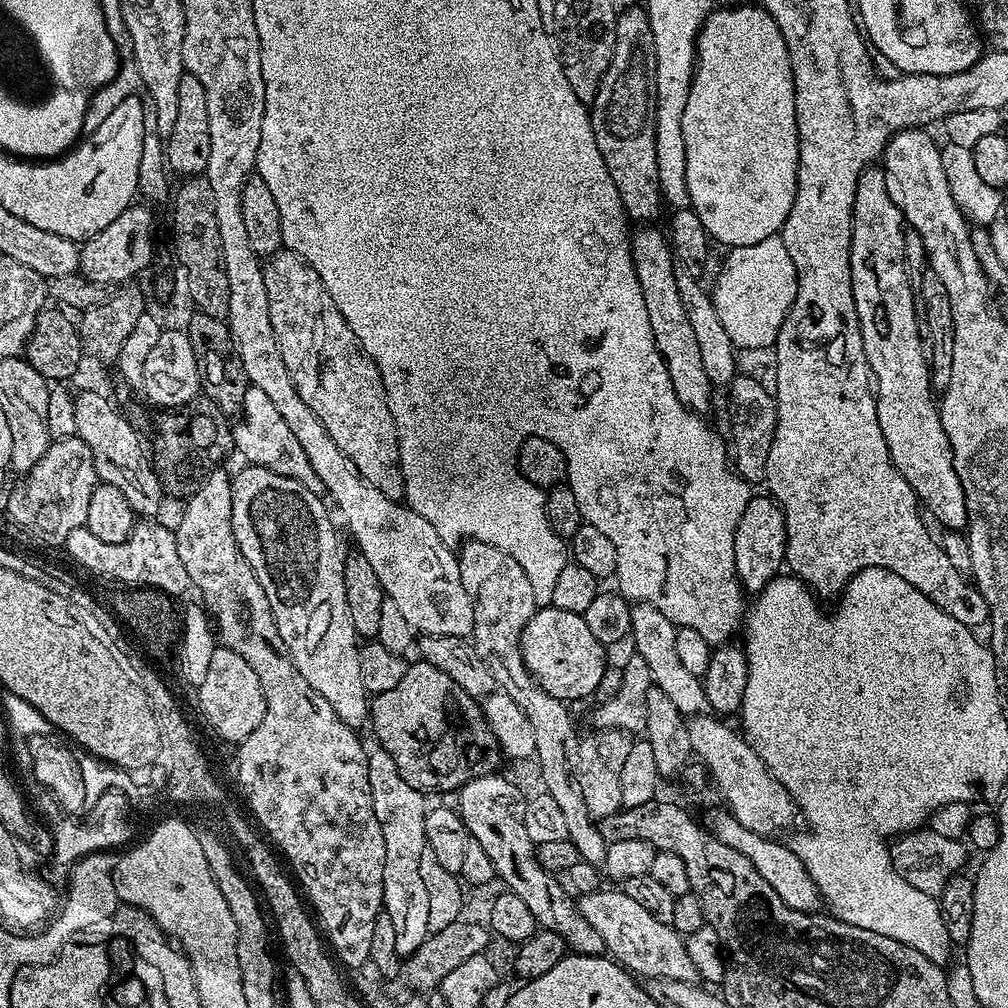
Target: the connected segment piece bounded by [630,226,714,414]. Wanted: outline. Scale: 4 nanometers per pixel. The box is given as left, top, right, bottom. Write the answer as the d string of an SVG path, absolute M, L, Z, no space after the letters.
M640 226L631 233L630 247L632 265L638 278L638 286L642 290L642 298L646 301L646 318L650 318L650 330L654 330L654 342L664 359L666 370L670 374L670 382L679 400L697 414L707 413L712 404L714 385L706 378L706 369L702 367L702 354L698 350L698 342L694 329L690 327L690 318L682 306L682 298L678 295L678 278L674 278L674 270L678 267L672 254L672 246L667 235L664 236L656 226Z

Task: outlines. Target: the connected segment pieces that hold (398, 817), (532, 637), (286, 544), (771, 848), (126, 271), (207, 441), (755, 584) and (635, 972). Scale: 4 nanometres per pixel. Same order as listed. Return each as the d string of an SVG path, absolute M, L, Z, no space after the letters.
M373 747L368 752L368 773L370 774L370 794L374 802L374 818L378 818L378 826L382 826L382 839L386 842L386 866L382 866L382 894L384 895L383 912L390 914L390 922L394 926L394 946L398 948L398 954L402 958L407 958L415 954L418 946L422 946L424 939L428 937L430 931L430 898L426 894L426 886L422 882L422 870L420 863L422 862L422 850L425 848L424 843L424 814L426 811L426 803L424 804L425 793L419 788L410 786L410 782L406 782L406 778L402 778L402 774L398 774L398 766L394 766L394 758L390 758L390 754L386 754L386 750L382 747Z
M551 606L537 607L536 613L526 622L520 635L520 649L526 670L546 694L565 702L591 697L606 667L606 645L594 638L583 615L570 610L558 610Z
M244 466L237 476L231 477L231 482L234 538L246 562L250 562L252 573L258 582L262 582L266 598L270 598L278 634L282 634L282 642L286 642L286 650L294 666L298 666L298 674L302 674L302 678L334 706L334 714L338 714L346 726L363 729L370 716L370 693L362 682L362 669L358 663L360 644L354 622L350 622L350 606L346 606L345 553L340 552L336 528L328 517L329 505L323 499L320 501L309 485L274 474L274 470Z
M723 807L720 808L714 809L709 814L708 821L706 821L708 831L722 842L726 842L726 846L746 854L746 858L750 858L750 862L754 862L754 870L758 870L758 874L762 874L762 878L766 878L766 882L770 882L770 886L774 886L778 898L782 898L782 902L786 902L786 906L794 906L794 910L803 912L817 911L822 904L820 891L814 878L810 878L810 874L806 874L806 866L802 862L802 858L798 858L798 854L794 854L787 843L779 844L779 839L759 836L754 834L754 830L746 830L746 826L742 826L742 822L738 822L738 818L734 818L732 812Z
M144 202L133 203L131 208L122 210L122 214L118 214L118 218L106 226L106 230L83 241L80 250L81 276L95 284L124 286L132 282L139 272L147 270L152 260L152 235L156 232L156 220L147 208L149 205L140 203Z
M203 394L180 408L169 408L159 414L156 437L150 440L152 467L169 497L187 498L208 479L209 472L223 465L220 463L227 458L228 451L233 451L233 425L220 407Z
M767 494L753 495L743 505L738 526L732 530L732 555L736 577L749 593L758 594L785 567L786 518L780 503Z
M601 886L594 892L583 893L579 897L578 907L582 918L602 934L607 955L633 976L649 980L673 980L686 984L697 983L694 962L686 954L685 937L678 935L671 924L658 922L650 910L646 910L639 902L634 902L630 894L622 890L616 892L607 886Z

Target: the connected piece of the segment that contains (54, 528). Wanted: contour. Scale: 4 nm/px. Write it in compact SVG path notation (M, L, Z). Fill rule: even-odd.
M79 436L53 440L48 445L46 454L42 454L36 465L17 480L20 481L13 486L12 493L8 496L8 512L18 527L25 528L30 535L56 546L63 545L72 531L84 527L86 510L90 506L90 494L94 494L98 481L94 470L94 454L90 454L90 446L86 446L86 442L82 442Z

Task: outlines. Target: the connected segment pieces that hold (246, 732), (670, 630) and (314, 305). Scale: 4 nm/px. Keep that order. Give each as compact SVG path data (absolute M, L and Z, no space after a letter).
M218 646L210 654L210 662L203 676L199 677L198 684L200 684L200 712L222 739L229 740L232 746L236 746L240 741L250 738L254 730L258 730L266 714L266 694L262 694L262 682L258 682L258 674L254 674L254 666L250 666L250 662L242 658L242 654L234 654L234 650Z
M633 603L630 626L632 627L630 644L636 647L635 655L641 656L646 666L650 666L654 687L662 690L662 694L666 694L666 698L670 698L670 702L678 706L678 710L685 718L701 715L708 708L704 685L701 677L690 674L690 670L686 670L686 666L682 666L678 658L678 650L674 647L676 625L672 624L670 618L666 618L666 614L662 614L654 606Z
M281 250L267 257L263 265L266 282L266 298L270 302L270 326L274 326L274 334L278 346L282 350L282 362L286 362L286 370L290 370L290 378L302 394L302 402L318 414L318 422L326 426L330 438L338 442L338 450L358 466L362 478L382 490L386 498L404 500L404 479L400 465L400 443L398 430L394 422L394 414L390 414L390 406L386 398L386 390L382 378L378 374L378 366L362 350L358 338L354 338L354 330L346 326L346 318L342 318L342 310L334 306L334 298L330 298L330 290L322 286L322 278L296 252Z

